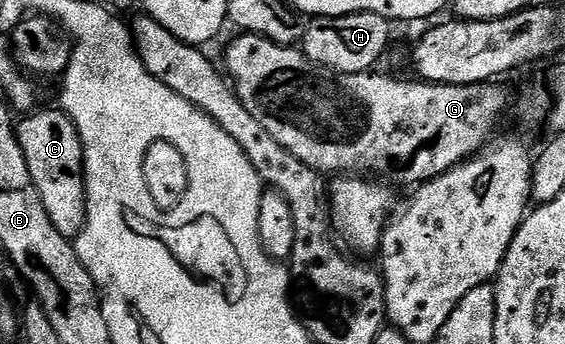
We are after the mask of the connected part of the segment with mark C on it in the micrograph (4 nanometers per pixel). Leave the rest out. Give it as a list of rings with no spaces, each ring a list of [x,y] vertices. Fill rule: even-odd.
[[[56,107],[42,109],[19,122],[16,138],[26,155],[26,167],[30,167],[30,179],[34,179],[34,187],[38,187],[42,207],[46,207],[46,215],[50,215],[50,223],[66,235],[75,235],[84,230],[86,223],[84,142],[67,113]]]

